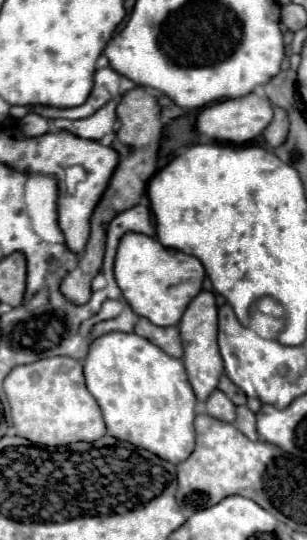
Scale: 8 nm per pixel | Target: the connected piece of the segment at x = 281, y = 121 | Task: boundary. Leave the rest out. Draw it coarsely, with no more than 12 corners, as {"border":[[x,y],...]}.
{"border":[[273,105],[273,121],[263,131],[271,147],[279,147],[289,131],[287,111]]}

